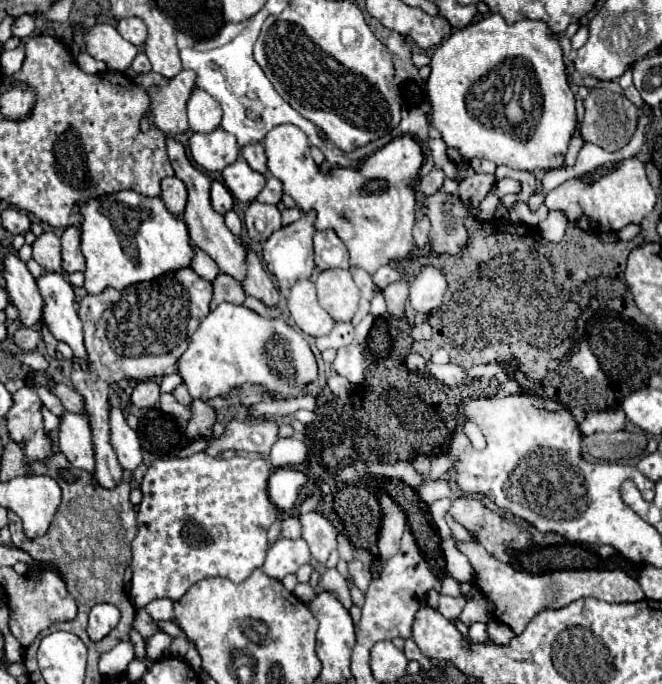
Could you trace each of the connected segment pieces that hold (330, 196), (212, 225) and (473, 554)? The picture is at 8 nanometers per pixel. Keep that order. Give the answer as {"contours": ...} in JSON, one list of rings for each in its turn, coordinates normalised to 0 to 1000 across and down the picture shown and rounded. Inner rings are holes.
{"contours":[[[[423,181],[414,184],[402,199],[399,199],[399,216],[402,216],[402,231],[405,231],[405,249],[426,263],[429,269],[429,281],[438,284],[447,298],[456,307],[477,307],[480,319],[477,319],[477,333],[489,336],[495,330],[502,330],[508,336],[508,342],[514,342],[514,348],[523,354],[526,368],[529,368],[529,389],[544,389],[553,398],[565,401],[574,389],[580,386],[595,386],[601,377],[613,377],[616,368],[625,363],[625,348],[622,348],[622,333],[625,333],[625,278],[622,278],[622,266],[628,266],[631,249],[637,243],[637,219],[631,213],[631,208],[619,199],[604,199],[595,202],[589,211],[583,211],[580,216],[574,216],[571,222],[565,222],[544,246],[502,246],[495,254],[483,251],[483,246],[474,240],[471,228],[468,228],[468,208],[462,202],[462,196],[444,184],[444,181]],[[556,260],[580,260],[583,275],[574,278],[574,284],[556,284],[550,278],[550,266],[556,266]]],[[[251,199],[251,225],[257,231],[257,240],[260,240],[263,251],[266,251],[266,257],[284,275],[284,298],[281,298],[281,307],[278,307],[278,322],[284,325],[284,336],[287,336],[287,348],[290,348],[293,360],[308,365],[329,386],[329,392],[338,401],[347,401],[350,406],[366,412],[369,409],[369,360],[366,360],[363,348],[356,348],[341,333],[338,316],[329,313],[320,304],[320,298],[317,298],[317,260],[287,240],[278,213],[266,202],[260,202],[260,199]]],[[[710,784],[707,792],[695,792],[695,789],[689,792],[692,792],[692,804],[707,816],[710,827],[716,830],[716,854],[746,883],[743,901],[752,909],[770,915],[779,930],[789,927],[798,909],[819,892],[843,892],[864,883],[873,874],[891,871],[924,883],[973,877],[973,865],[967,854],[958,845],[946,842],[940,833],[846,833],[837,839],[804,842],[795,836],[782,836],[767,825],[749,822],[716,784]]]]}

